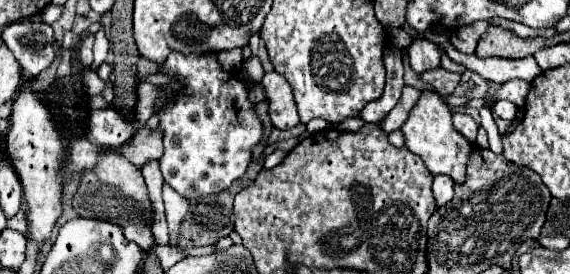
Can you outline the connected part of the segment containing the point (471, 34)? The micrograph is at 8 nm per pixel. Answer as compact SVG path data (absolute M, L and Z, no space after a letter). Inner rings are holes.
M476 21L476 23L460 29L460 37L452 37L452 45L462 53L474 53L478 39L486 31L488 25L492 25L492 23L490 21Z

